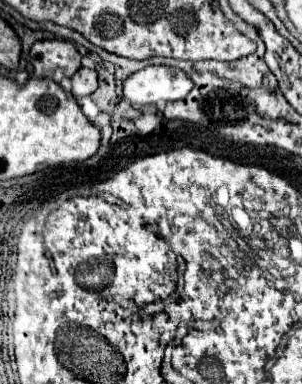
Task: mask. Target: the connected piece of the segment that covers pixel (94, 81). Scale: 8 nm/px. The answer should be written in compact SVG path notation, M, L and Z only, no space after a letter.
M82 66L70 80L72 80L72 94L76 98L90 96L98 88L98 74L92 68Z

